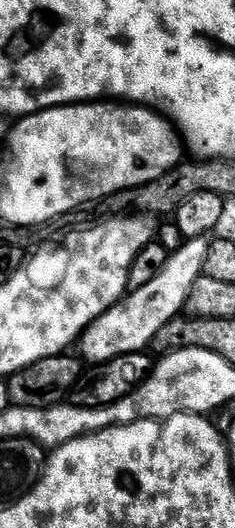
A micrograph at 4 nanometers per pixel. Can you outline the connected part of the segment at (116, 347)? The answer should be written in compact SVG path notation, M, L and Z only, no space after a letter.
M205 236L189 239L183 242L182 245L177 252L175 250L169 256L166 267L159 272L157 278L146 283L144 287L129 292L119 304L109 308L85 331L82 346L84 345L85 354L83 353L83 356L87 362L91 363L95 360L95 364L101 365L122 355L145 352L162 327L183 314L186 303L190 297L193 298L195 283L207 272L214 243L209 236Z

